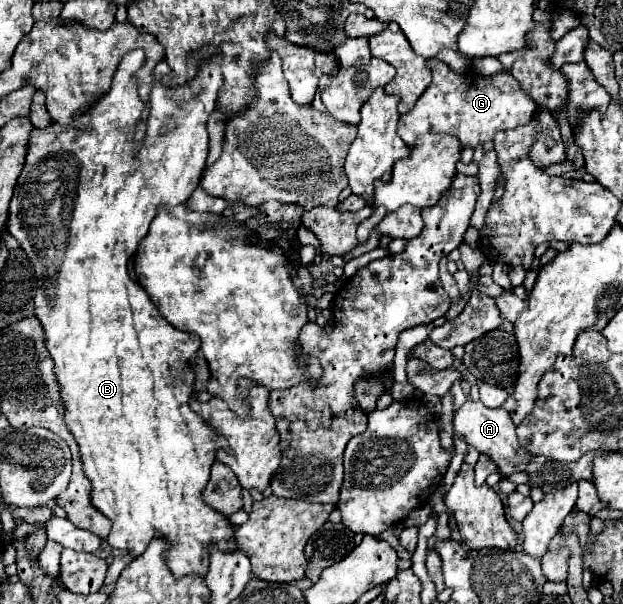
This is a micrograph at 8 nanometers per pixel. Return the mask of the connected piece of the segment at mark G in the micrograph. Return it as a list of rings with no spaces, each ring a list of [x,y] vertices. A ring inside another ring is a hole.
[[[427,61],[427,67],[431,69],[433,75],[431,85],[419,97],[417,105],[399,119],[397,133],[409,147],[413,147],[419,135],[439,131],[459,137],[461,147],[477,147],[483,145],[485,141],[493,141],[497,131],[507,131],[525,125],[535,115],[537,103],[533,103],[533,99],[529,99],[529,95],[521,91],[521,85],[509,73],[495,75],[479,75],[475,71],[457,73],[443,61]],[[501,87],[515,89],[503,91]]]

